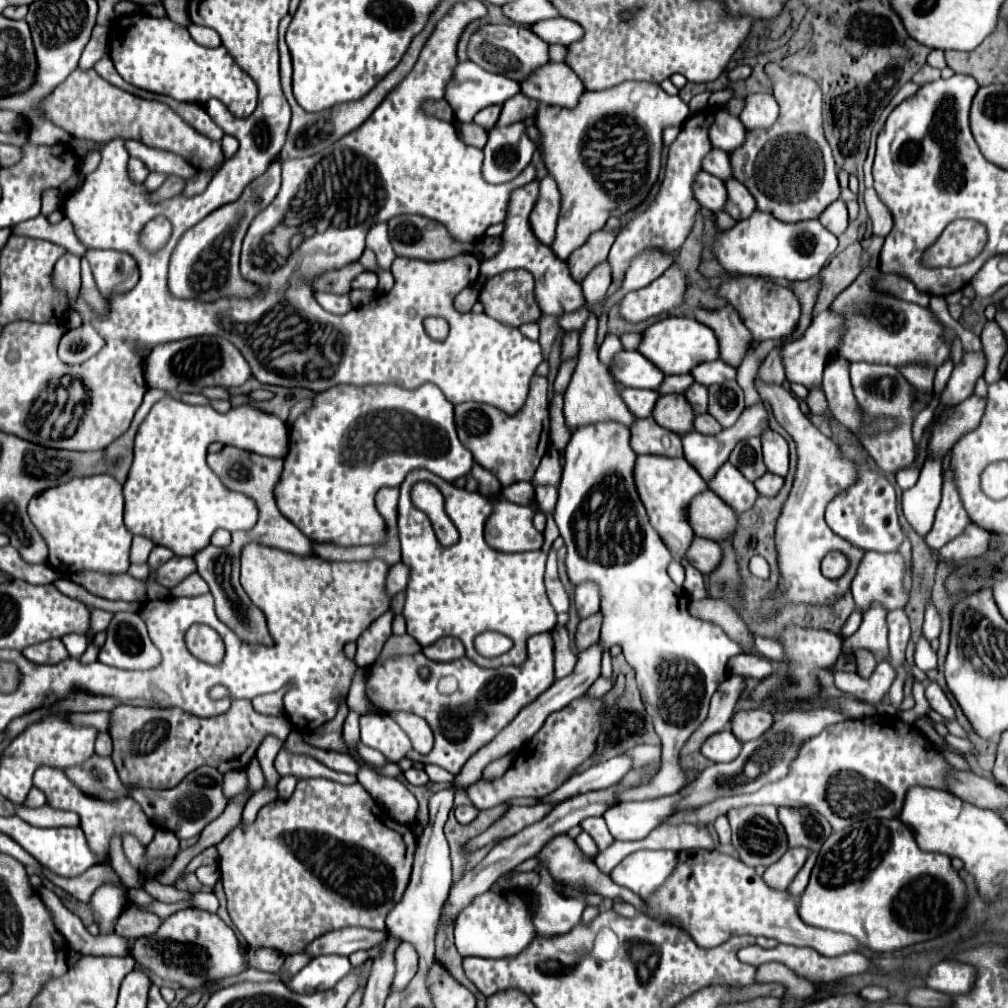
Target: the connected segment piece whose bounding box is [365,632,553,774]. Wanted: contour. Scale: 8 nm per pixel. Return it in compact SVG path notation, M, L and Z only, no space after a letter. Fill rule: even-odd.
M543 632L543 634L535 634L527 640L527 662L521 666L501 666L495 670L487 670L487 668L479 668L477 664L473 664L467 658L459 658L453 662L431 662L429 658L425 658L423 652L413 654L413 656L391 656L383 662L379 662L377 666L373 664L367 670L365 676L365 688L369 694L369 700L373 702L373 706L377 710L383 710L385 714L391 714L395 710L403 710L403 712L411 712L417 714L421 718L427 720L427 724L433 730L435 736L435 746L427 756L421 756L415 750L407 752L407 758L413 762L421 762L421 764L437 764L445 770L449 770L451 774L459 774L463 764L485 744L489 744L517 714L519 710L533 702L533 694L539 696L539 692L545 692L551 684L553 684L553 638L551 634ZM427 666L431 670L429 680L421 680L419 678L419 668ZM445 676L453 676L459 680L459 688L453 694L441 694L437 690L437 684L441 678Z

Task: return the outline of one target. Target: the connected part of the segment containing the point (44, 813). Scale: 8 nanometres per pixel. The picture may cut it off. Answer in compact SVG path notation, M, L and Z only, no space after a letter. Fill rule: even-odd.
M48 804L40 808L25 808L25 806L23 806L21 810L17 810L17 816L23 818L25 822L29 822L29 824L33 824L33 826L39 828L58 828L62 826L76 827L80 824L70 823L66 812L55 810Z

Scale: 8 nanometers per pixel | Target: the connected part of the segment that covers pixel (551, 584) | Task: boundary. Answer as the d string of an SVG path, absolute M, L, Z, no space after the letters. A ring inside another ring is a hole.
M551 550L549 558L547 558L545 590L547 590L547 598L549 598L549 602L551 602L551 606L555 608L557 614L569 610L569 598L567 598L567 594L563 590L563 584L559 582L559 576L557 576L557 556L555 556L555 550Z

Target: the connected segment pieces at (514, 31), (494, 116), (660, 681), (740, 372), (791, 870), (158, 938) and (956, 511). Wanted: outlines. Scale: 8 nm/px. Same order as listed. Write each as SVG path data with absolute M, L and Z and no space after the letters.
M485 24L479 26L467 44L467 56L471 62L479 64L483 70L503 74L511 80L521 82L529 72L539 68L541 64L547 64L547 44L537 38L529 28L517 26L517 24Z
M489 106L489 108L483 108L477 116L475 116L475 124L483 126L485 130L491 130L495 126L495 122L499 120L499 112L501 112L501 106Z
M601 422L601 424L591 424L591 426L581 426L577 430L573 430L571 434L571 440L565 448L565 454L563 454L563 478L561 478L561 486L559 486L559 500L557 500L557 506L555 506L555 512L553 512L553 518L557 522L557 528L561 532L561 538L565 540L565 548L567 548L567 558L565 558L565 566L567 566L567 576L569 576L569 582L573 586L579 586L579 584L585 584L585 582L595 582L599 586L599 596L601 596L601 614L603 614L603 622L601 622L601 638L599 642L603 644L603 655L601 660L601 675L607 679L611 679L613 676L613 670L611 665L611 656L607 655L611 646L621 646L623 650L623 656L625 660L629 662L629 666L635 670L635 680L637 680L637 686L639 686L639 692L641 692L641 700L643 700L643 706L645 706L645 712L651 716L653 720L653 726L655 726L655 732L659 734L662 744L661 755L661 770L647 786L640 786L634 789L629 789L619 793L618 802L624 801L642 801L647 799L659 798L661 796L669 796L669 794L677 794L679 790L683 790L687 786L687 776L683 772L683 768L679 766L679 762L673 762L673 758L677 758L679 750L685 746L687 738L703 724L703 720L707 718L707 710L709 710L709 700L713 696L713 692L717 690L717 686L725 680L727 676L727 662L731 656L735 654L741 654L741 646L737 642L733 642L719 626L715 624L705 624L705 622L699 622L695 620L689 612L687 612L687 594L685 590L677 588L673 584L673 580L669 578L667 574L667 566L671 562L671 554L667 550L667 546L661 542L659 534L653 530L653 526L649 524L649 518L645 514L645 508L639 500L639 494L635 490L635 482L633 482L633 466L635 466L635 458L637 454L631 450L629 446L629 428L623 426L623 424L617 424L617 422Z
M766 340L760 342L755 351L747 355L739 368L737 368L736 381L743 390L746 407L750 407L762 401L754 386L754 379L762 361L779 342L780 340Z
M789 848L781 860L777 860L775 864L771 864L765 874L763 880L767 886L775 888L775 890L787 890L791 880L795 878L795 874L803 868L807 860L807 850L805 848Z
M179 910L171 914L153 936L135 940L131 956L149 972L163 980L179 982L183 988L201 988L207 982L223 982L223 978L233 978L245 970L237 934L217 914L203 910Z
M947 470L945 482L943 482L943 500L937 508L935 524L933 524L931 532L927 534L925 542L931 548L939 548L939 546L947 544L949 540L953 540L957 534L961 534L961 530L965 530L967 524L971 524L971 522L969 522L969 516L965 514L965 508L961 506L961 498L959 498L955 482L953 482L953 472Z

